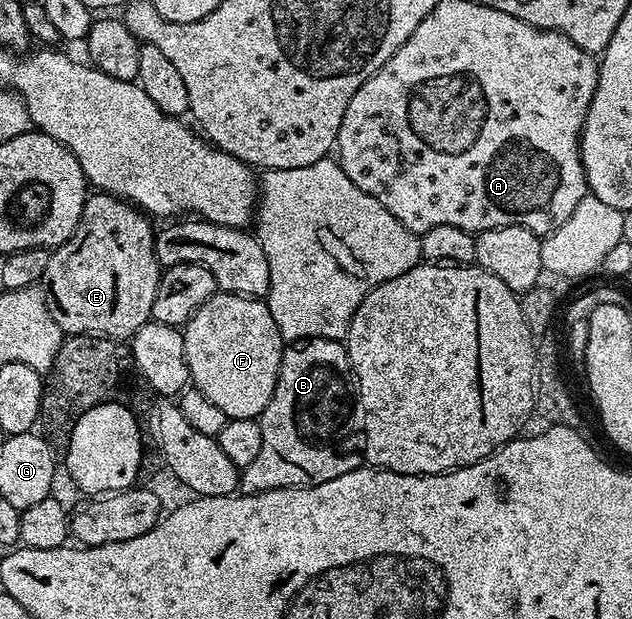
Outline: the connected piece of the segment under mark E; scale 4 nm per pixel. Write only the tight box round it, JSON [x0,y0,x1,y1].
[41,191,162,339]

